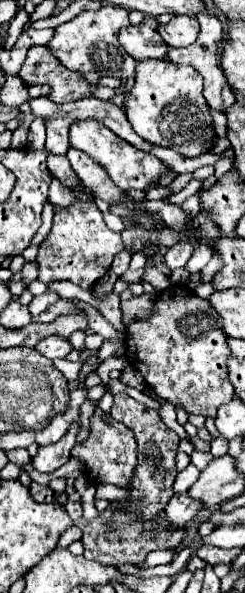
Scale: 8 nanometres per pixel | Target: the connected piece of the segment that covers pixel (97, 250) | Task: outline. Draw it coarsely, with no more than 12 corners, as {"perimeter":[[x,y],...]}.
{"perimeter":[[92,197],[54,207],[38,281],[92,289],[124,249]]}

